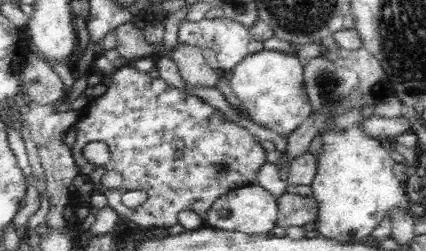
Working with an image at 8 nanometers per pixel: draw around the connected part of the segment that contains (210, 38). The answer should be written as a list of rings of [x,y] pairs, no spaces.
[[[208,16],[198,23],[184,18],[180,21],[177,35],[182,46],[212,50],[222,71],[232,71],[250,54],[252,38],[249,29],[230,18],[211,19]]]

